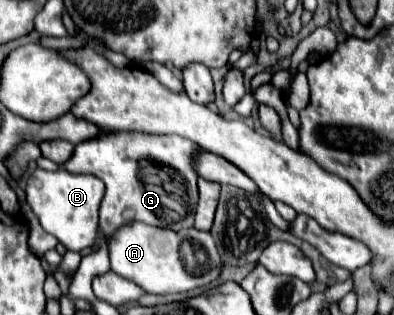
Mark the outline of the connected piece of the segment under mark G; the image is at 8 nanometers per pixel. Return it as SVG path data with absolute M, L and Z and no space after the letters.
M138 132L104 134L80 142L72 158L64 162L64 170L72 174L92 174L106 184L106 196L100 206L100 230L106 238L130 222L182 230L194 226L198 204L198 176L192 168L196 148L196 144L180 136L146 136Z

